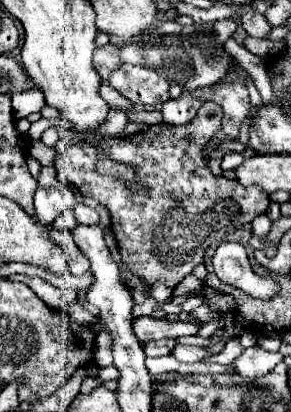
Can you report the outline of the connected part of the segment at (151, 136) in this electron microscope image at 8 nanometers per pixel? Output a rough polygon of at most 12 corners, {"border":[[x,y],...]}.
{"border":[[221,107],[71,145],[59,177],[109,209],[125,265],[167,301],[211,243],[269,207],[211,173]]}

